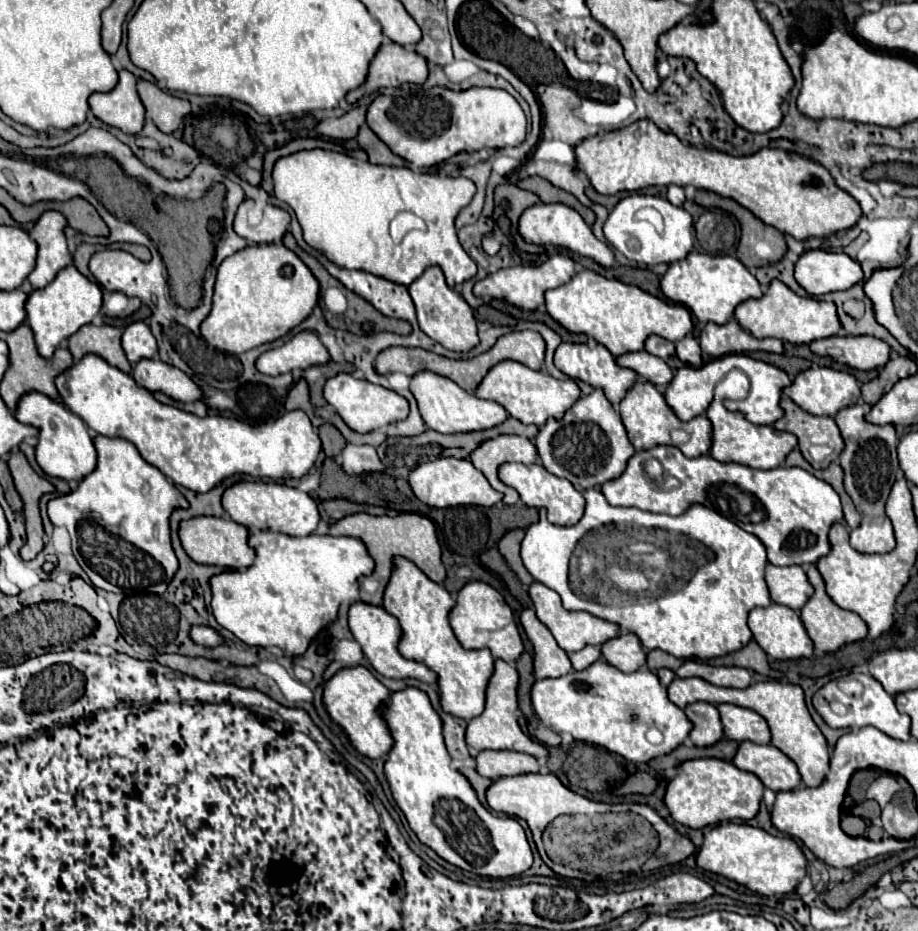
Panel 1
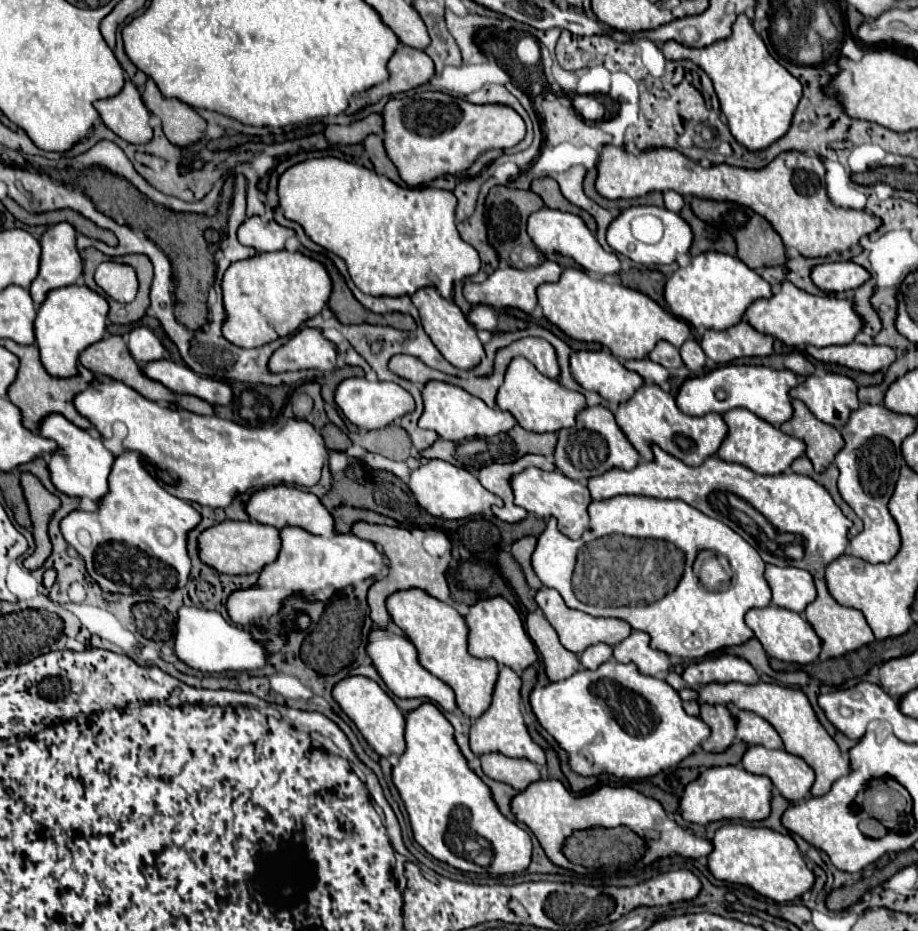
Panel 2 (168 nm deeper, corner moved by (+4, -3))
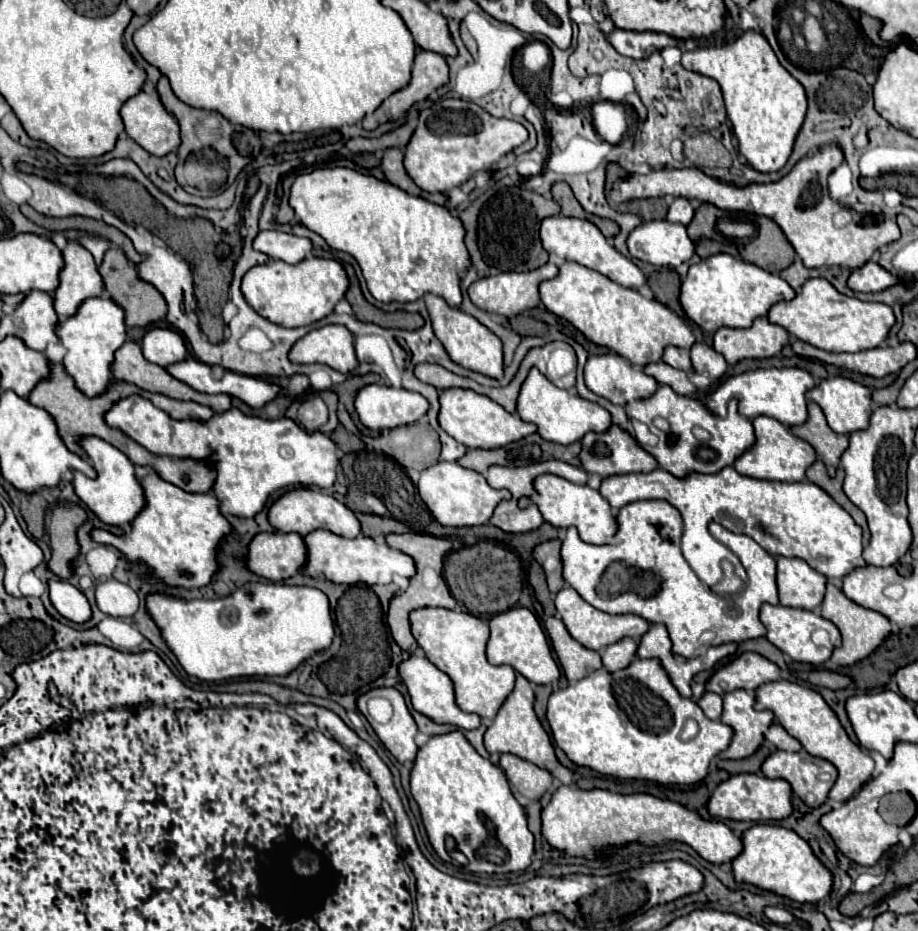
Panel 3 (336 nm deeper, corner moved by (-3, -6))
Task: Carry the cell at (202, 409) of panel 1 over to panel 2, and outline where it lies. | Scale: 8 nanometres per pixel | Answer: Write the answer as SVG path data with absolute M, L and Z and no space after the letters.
M107 336L107 338L99 340L97 344L89 346L89 348L81 354L79 360L81 360L81 364L83 364L85 368L89 368L93 374L97 374L97 376L109 376L109 378L113 378L113 380L119 380L119 382L131 386L131 388L137 390L141 396L145 396L145 398L149 398L149 400L153 400L153 402L159 402L159 404L163 404L163 402L175 402L179 408L185 408L185 410L195 412L195 414L213 414L213 404L207 404L207 400L199 400L197 396L187 396L187 394L175 394L175 392L171 392L169 388L165 388L163 384L159 384L157 380L151 380L151 378L143 376L143 370L141 370L141 366L133 360L133 356L131 356L131 352L129 352L127 342L125 342L123 336Z

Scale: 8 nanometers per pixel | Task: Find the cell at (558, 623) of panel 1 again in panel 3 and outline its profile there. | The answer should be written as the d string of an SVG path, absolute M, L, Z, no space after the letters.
M564 587L562 591L556 593L556 599L554 599L554 605L556 605L556 611L558 615L562 617L568 633L580 643L584 645L586 649L594 649L594 651L600 651L602 647L608 647L624 637L632 637L632 639L640 639L646 631L648 631L648 623L642 619L642 617L636 617L636 615L608 615L608 613L602 613L594 607L590 607L572 587Z

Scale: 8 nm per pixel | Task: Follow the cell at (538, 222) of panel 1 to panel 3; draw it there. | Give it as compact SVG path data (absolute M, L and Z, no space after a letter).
M564 215L546 217L540 227L540 239L548 253L554 253L566 261L576 261L588 269L594 269L594 271L606 275L608 279L612 279L614 283L620 283L624 287L634 287L634 289L646 283L644 273L630 259L626 259L612 245L608 245L606 237L598 231L598 227L586 219L564 217Z

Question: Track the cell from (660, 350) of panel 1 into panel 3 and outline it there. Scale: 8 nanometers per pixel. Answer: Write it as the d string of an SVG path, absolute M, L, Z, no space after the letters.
M668 345L668 347L664 349L662 361L668 363L670 367L674 367L674 369L680 369L680 371L690 371L690 369L692 369L690 351L688 351L688 349L682 349L682 347Z

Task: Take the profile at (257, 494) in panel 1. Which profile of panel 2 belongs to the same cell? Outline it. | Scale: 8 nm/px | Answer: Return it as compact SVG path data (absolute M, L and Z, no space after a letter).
M285 484L279 486L267 486L265 490L255 492L249 498L247 504L247 514L251 520L257 520L261 524L269 524L275 528L285 528L285 526L299 526L311 534L317 536L333 536L335 534L335 520L333 514L321 504L321 500L307 492L307 490L299 490L299 488L291 488Z

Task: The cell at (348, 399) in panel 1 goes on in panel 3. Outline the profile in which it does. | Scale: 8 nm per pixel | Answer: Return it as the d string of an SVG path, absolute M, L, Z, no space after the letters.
M372 383L358 391L354 407L362 425L384 430L418 421L430 405L420 393Z

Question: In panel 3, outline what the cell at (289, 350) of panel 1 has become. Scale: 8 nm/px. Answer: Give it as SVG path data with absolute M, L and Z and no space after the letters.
M324 325L310 331L290 349L292 363L320 363L338 373L350 373L358 361L352 345L352 335L342 325Z

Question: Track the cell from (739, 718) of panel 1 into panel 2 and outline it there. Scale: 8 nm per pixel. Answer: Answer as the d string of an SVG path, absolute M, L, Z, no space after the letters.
M739 712L737 716L737 738L747 744L761 744L765 748L783 748L783 740L777 730L753 712Z

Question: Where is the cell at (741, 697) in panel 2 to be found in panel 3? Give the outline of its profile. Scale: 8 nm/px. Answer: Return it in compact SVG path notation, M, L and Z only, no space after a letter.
M772 681L772 683L760 685L754 691L754 695L756 695L756 703L754 703L756 709L772 711L776 723L780 723L788 731L788 735L798 739L810 755L826 759L838 769L838 779L834 787L830 789L828 799L832 799L834 803L844 803L846 799L850 799L850 795L854 795L854 791L858 791L858 787L862 787L862 783L866 783L872 777L872 771L874 771L872 759L864 755L860 747L848 739L838 717L826 705L820 693L790 681Z

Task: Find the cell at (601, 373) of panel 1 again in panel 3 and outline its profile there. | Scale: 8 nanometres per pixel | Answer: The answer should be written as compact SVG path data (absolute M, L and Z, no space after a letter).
M616 353L590 355L584 367L584 381L590 391L606 397L614 405L646 399L658 387L654 377L648 377L640 367L634 367Z

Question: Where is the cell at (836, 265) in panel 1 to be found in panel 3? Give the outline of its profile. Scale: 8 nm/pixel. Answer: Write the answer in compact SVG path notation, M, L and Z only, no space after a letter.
M874 261L864 263L862 267L854 269L848 277L848 287L852 291L864 291L864 293L872 293L872 291L882 291L890 285L894 285L898 281L896 275L892 275L890 271L886 271L884 267L880 267Z

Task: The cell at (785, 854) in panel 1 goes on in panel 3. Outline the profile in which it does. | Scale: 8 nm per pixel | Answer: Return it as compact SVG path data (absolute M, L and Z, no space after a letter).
M754 825L742 833L742 851L732 859L736 883L750 883L796 903L816 903L832 889L830 871L818 861L810 845L780 825Z

